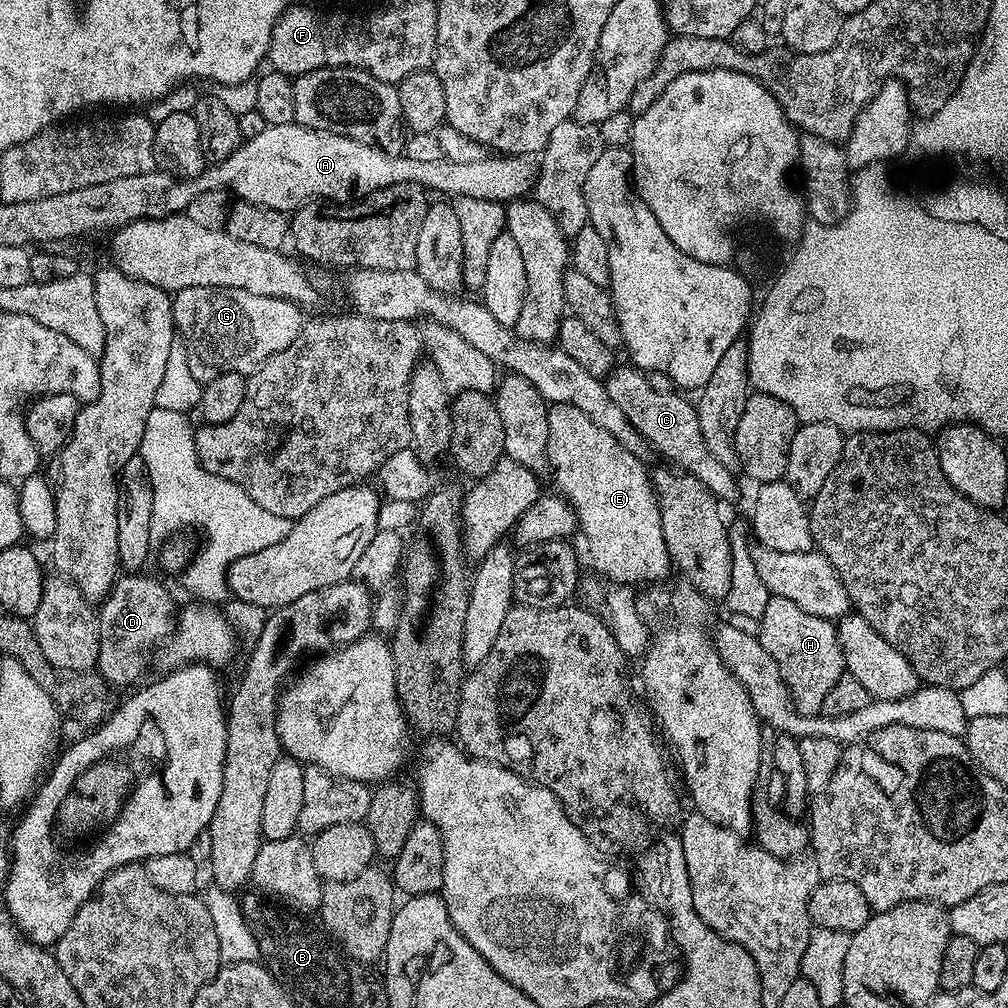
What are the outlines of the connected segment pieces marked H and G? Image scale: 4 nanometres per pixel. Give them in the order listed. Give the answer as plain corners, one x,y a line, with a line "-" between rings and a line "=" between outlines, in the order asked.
771,595
765,613
758,619
758,635
766,654
778,662
778,670
792,695
796,711
804,716
819,716
824,712
826,694
838,678
846,675
844,655
836,624
814,614
806,614
802,606
790,602
790,598
=
190,286
172,296
172,320
179,339
188,349
190,374
201,385
209,384
218,374
251,374
278,350
286,350
306,316
291,300
279,300
266,294
250,294
245,288

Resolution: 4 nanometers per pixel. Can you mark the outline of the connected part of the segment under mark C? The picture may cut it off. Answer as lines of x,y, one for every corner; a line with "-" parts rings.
632,366
627,367
628,368
617,367
615,371
613,371
611,375
607,377
606,383
608,386
608,396
611,398
611,400
613,400
615,405
617,405
619,409
622,410
622,414
626,414
626,418
630,418
630,422
634,426
634,430
638,430
638,434
640,435
640,437
644,439
646,443
651,444
653,449
655,449
657,453
661,452
661,454
664,455
666,459
673,460
673,462
668,462
671,462
673,465
675,465
677,469
688,472
694,478
698,478
700,481
702,481
702,483
705,484
705,486
708,487
710,491
712,491
712,493
714,493
717,500
721,502
727,502
727,500
730,499
731,496
734,495
736,492
736,484
734,481
732,481
733,469
729,467
729,465
723,464
722,462
718,462
718,458
714,458
714,454
710,454
710,450
706,450
706,442
702,438
702,426
698,426
698,414
696,413
695,403
693,403
691,399
688,401
687,398
684,397
687,395
681,394
679,391
676,390
670,391
668,393
662,393
661,391
653,390
653,388
647,385
647,378
643,371
637,370
635,367

